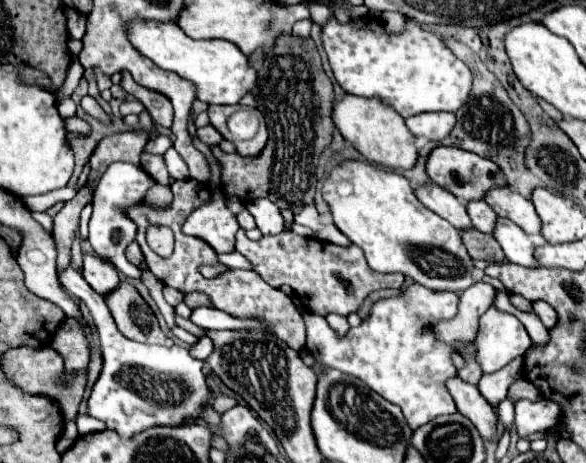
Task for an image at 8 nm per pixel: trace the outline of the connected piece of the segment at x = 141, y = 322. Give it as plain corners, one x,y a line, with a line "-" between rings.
126,280
120,282
120,288
116,292
108,292
108,296
102,296
108,304
118,330
134,340
144,344
174,344
158,326
158,320
152,312
152,308
146,304
146,300
140,296
140,292

